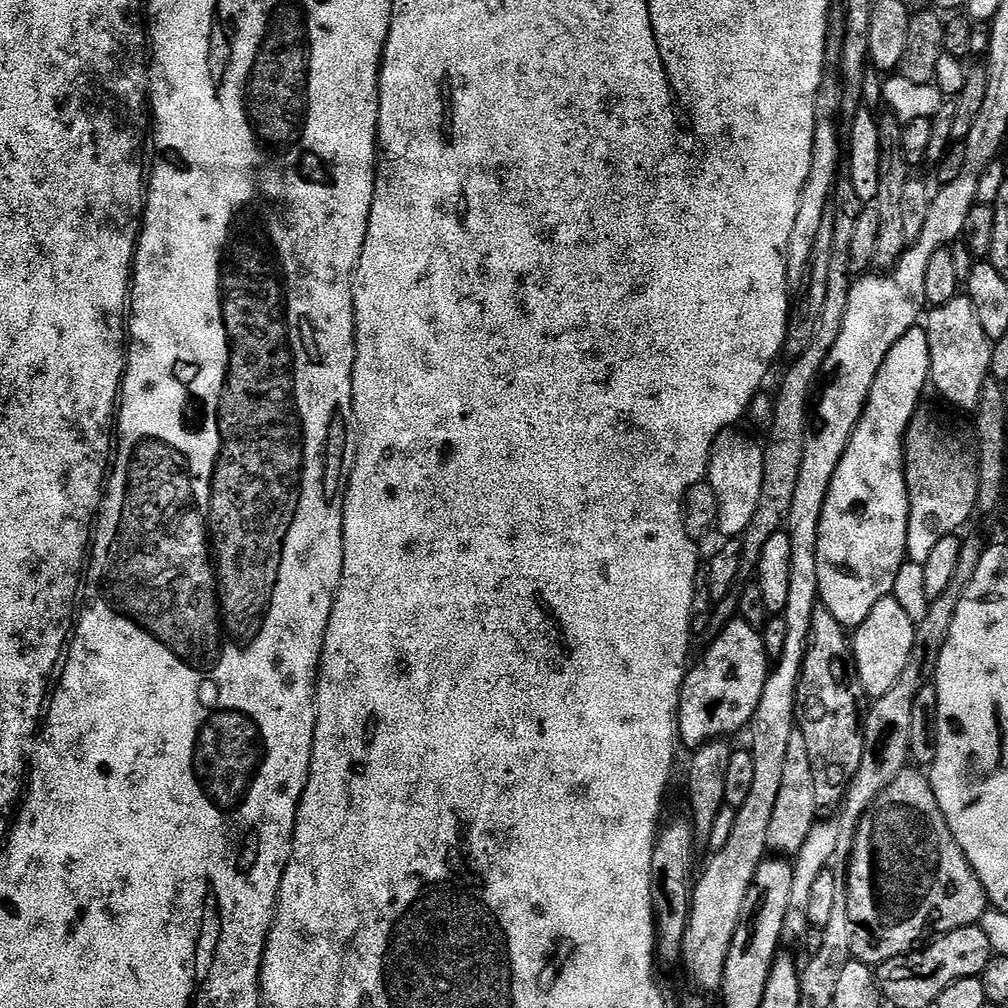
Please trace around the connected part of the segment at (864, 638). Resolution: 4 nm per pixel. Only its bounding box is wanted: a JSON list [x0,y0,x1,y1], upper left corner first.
[850,595,917,698]

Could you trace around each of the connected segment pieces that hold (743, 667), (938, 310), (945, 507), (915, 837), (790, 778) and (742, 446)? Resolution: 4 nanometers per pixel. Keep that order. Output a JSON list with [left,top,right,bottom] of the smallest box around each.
[[678,618,770,750],[924,294,994,409],[906,414,979,564],[848,770,990,966],[766,730,818,858],[706,430,764,538]]

